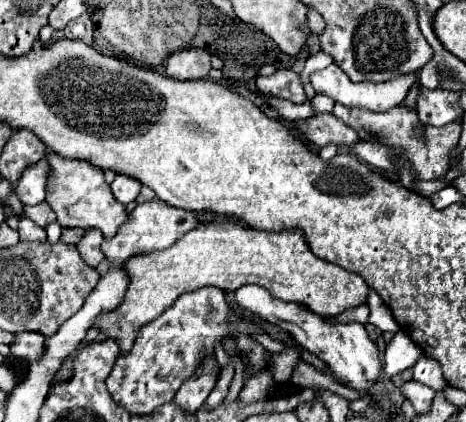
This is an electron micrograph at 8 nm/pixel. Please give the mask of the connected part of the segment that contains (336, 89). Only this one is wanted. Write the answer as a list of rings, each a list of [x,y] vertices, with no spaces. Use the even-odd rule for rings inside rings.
[[[330,65],[322,71],[314,72],[310,76],[310,83],[316,93],[328,95],[336,103],[342,103],[342,105],[348,105],[348,107],[362,107],[362,109],[370,109],[370,111],[386,111],[386,109],[402,105],[402,101],[406,99],[410,87],[418,83],[418,75],[416,73],[406,73],[406,75],[394,77],[392,81],[380,81],[380,83],[360,81],[360,83],[354,83],[346,77],[346,73],[338,65]]]

